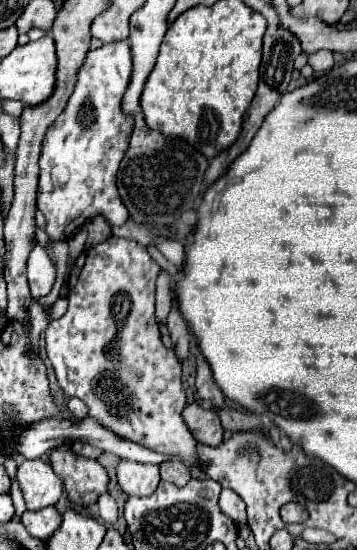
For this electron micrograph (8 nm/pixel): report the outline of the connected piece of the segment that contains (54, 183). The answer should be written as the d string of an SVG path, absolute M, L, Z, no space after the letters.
M105 43L89 51L65 111L43 139L37 209L47 219L47 235L51 241L68 240L79 225L97 213L105 215L109 225L121 225L129 215L119 199L115 177L135 125L133 115L125 115L121 109L131 71L133 57L129 45Z

